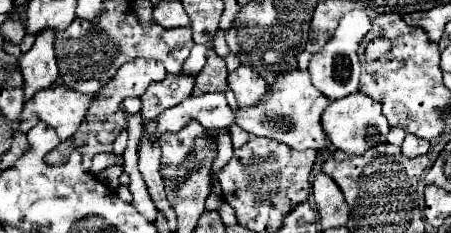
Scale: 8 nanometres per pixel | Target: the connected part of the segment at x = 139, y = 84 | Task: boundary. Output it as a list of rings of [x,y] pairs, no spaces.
[[[134,59],[134,61],[124,63],[118,69],[116,77],[100,91],[102,99],[94,99],[94,103],[88,109],[88,115],[86,115],[84,123],[80,125],[78,133],[72,139],[60,143],[54,151],[50,151],[44,157],[44,163],[48,163],[48,165],[60,165],[60,163],[66,163],[68,161],[68,157],[70,157],[72,151],[80,151],[80,155],[82,155],[82,167],[88,173],[90,171],[92,157],[98,155],[98,153],[112,153],[114,151],[114,139],[118,137],[120,131],[126,129],[126,113],[122,111],[122,101],[126,97],[130,97],[130,95],[144,93],[150,83],[162,81],[164,77],[166,77],[166,69],[162,67],[162,63],[158,63],[154,59]]]

